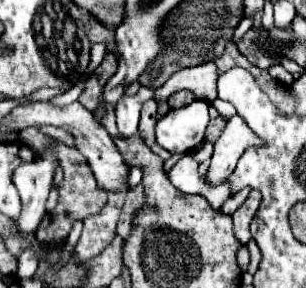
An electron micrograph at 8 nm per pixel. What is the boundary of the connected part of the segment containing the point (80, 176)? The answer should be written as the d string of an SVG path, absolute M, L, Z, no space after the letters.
M34 127L22 131L20 133L20 141L24 145L28 145L30 149L52 149L52 151L56 151L60 167L64 169L64 179L62 179L62 183L58 187L58 193L60 193L58 205L56 205L54 211L46 213L42 217L42 221L40 221L40 225L36 229L36 237L38 237L40 243L44 243L44 245L60 245L68 237L68 233L72 229L72 223L76 219L86 219L90 215L100 213L100 209L106 205L106 191L96 183L96 179L92 175L92 169L86 165L86 159L74 147L68 147L62 141L52 139L50 135L46 135L46 133L42 133L42 131L34 129Z

